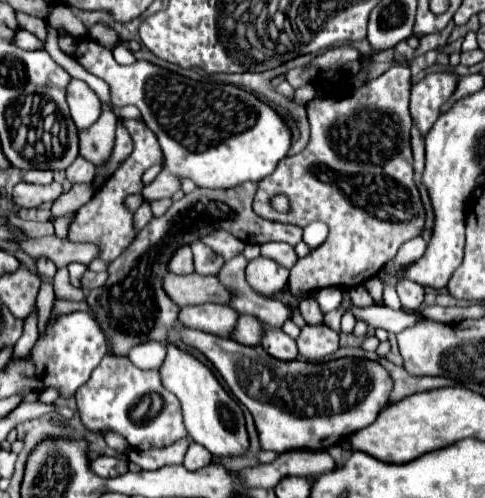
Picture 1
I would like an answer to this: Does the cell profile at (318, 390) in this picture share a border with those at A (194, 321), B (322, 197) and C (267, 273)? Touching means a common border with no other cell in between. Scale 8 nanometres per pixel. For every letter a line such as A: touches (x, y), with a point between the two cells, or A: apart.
A: touches (207, 332)
B: apart
C: apart

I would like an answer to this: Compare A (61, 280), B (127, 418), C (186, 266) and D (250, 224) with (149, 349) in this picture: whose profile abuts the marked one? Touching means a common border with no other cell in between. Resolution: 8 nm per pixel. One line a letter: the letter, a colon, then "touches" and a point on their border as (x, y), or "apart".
A: apart
B: touches (139, 367)
C: apart
D: touches (143, 342)

